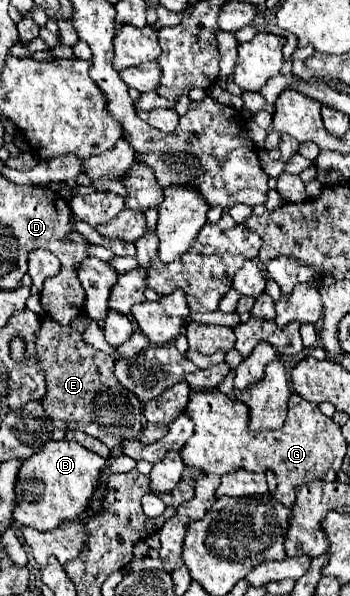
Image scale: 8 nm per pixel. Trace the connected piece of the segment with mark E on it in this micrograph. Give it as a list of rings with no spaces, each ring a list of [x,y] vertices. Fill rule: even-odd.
[[[42,320],[42,326],[36,332],[36,362],[46,380],[46,396],[42,398],[42,404],[48,420],[56,428],[86,432],[108,448],[116,448],[124,440],[140,436],[144,424],[140,400],[116,382],[112,374],[114,360],[84,344],[80,332],[52,320]]]

